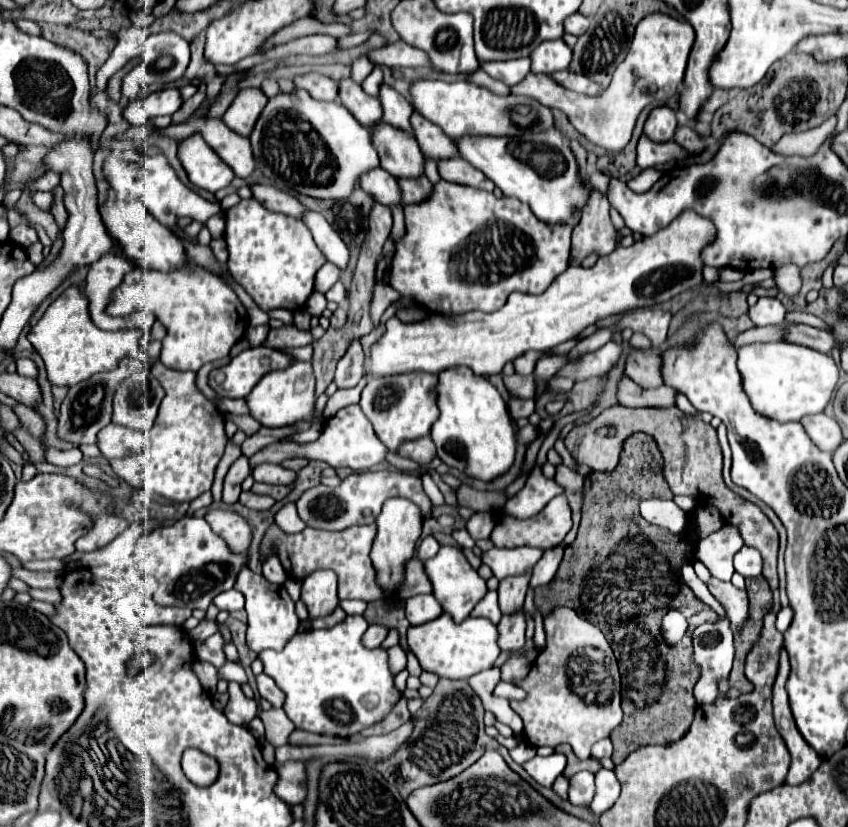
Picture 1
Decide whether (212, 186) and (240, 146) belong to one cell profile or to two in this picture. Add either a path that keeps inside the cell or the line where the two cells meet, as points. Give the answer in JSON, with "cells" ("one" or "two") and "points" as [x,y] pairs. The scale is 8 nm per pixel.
{"cells":"two","points":[[181,141],[194,135],[202,136],[208,147],[226,165],[230,166],[236,177]]}

